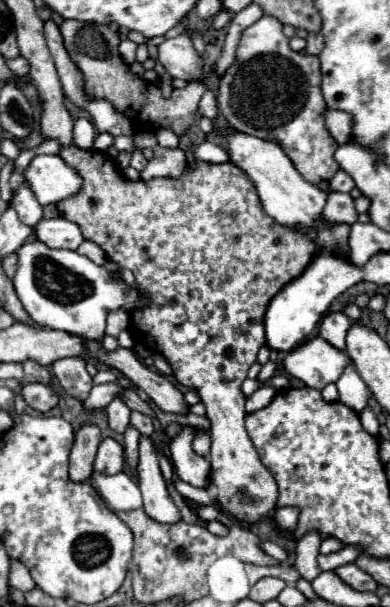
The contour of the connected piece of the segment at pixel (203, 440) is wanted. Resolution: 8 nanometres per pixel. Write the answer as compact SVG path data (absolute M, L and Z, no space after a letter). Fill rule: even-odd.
M199 431L199 435L193 439L193 451L201 457L207 457L209 455L209 445L211 445L211 439L209 439L209 433L207 431Z

